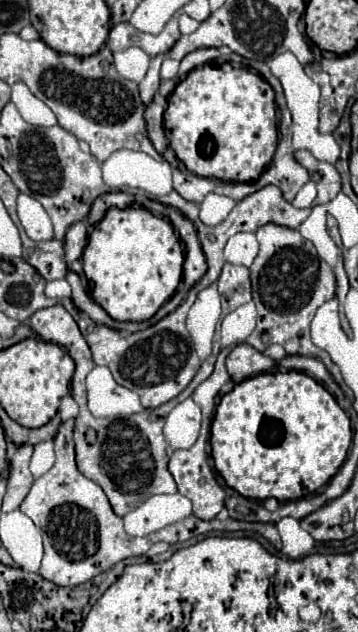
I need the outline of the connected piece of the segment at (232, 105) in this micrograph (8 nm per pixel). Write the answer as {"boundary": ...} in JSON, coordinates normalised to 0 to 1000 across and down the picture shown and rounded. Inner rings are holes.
{"boundary":[[[575,100],[536,109],[480,144],[458,204],[475,233],[525,271],[615,286],[715,286],[760,255],[777,226],[765,141],[682,106]]]}

